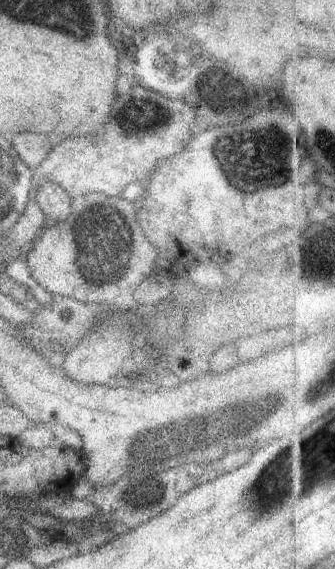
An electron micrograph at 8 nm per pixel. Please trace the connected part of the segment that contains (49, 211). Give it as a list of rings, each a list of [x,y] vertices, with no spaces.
[[[45,182],[37,189],[34,197],[35,202],[52,223],[64,222],[72,215],[72,200],[55,182]]]

